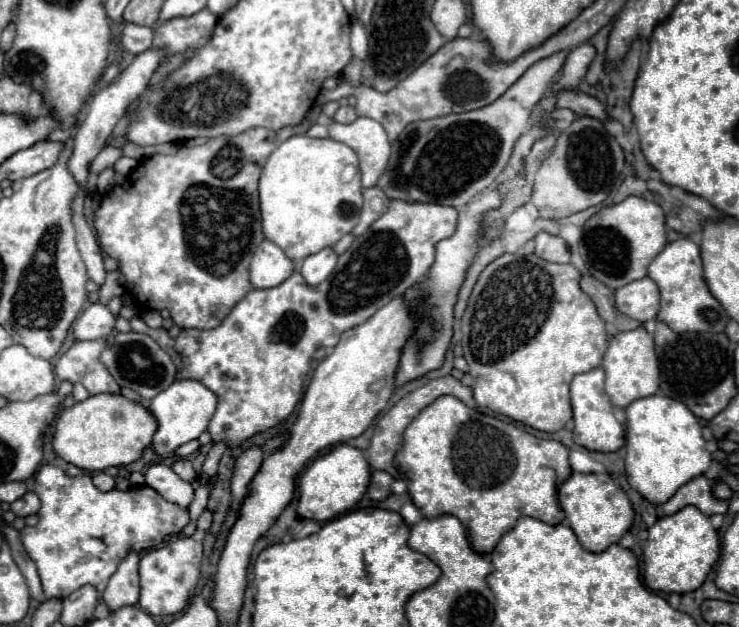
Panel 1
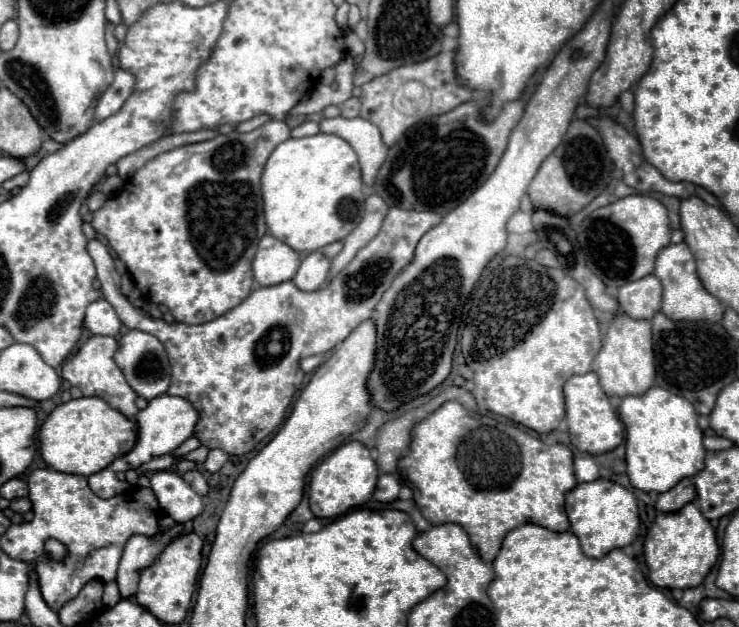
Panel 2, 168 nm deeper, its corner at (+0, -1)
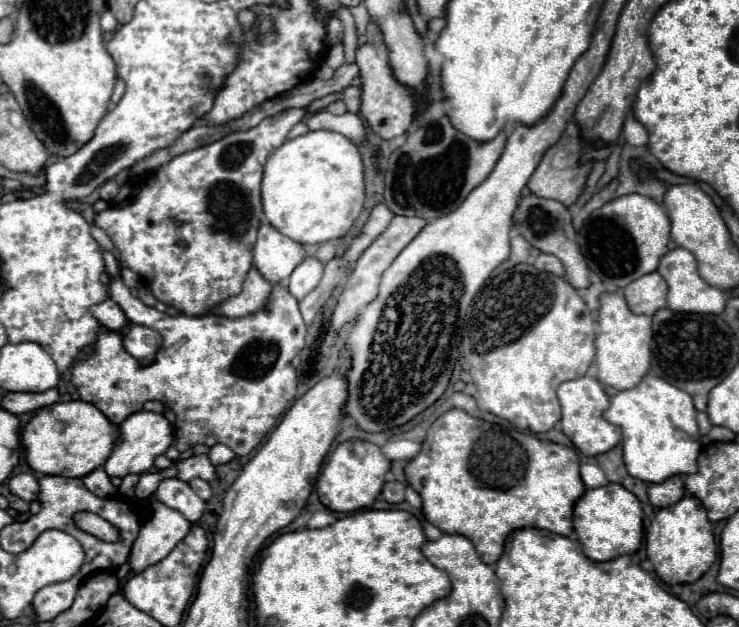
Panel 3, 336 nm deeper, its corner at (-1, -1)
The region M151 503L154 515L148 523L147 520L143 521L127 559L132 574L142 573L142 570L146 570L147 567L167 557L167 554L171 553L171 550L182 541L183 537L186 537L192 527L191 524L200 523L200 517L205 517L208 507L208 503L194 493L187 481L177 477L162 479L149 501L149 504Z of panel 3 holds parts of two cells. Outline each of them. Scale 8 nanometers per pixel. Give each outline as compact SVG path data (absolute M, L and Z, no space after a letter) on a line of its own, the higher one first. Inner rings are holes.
M177 477L162 479L153 493L153 498L169 509L182 513L190 523L200 523L200 517L205 517L208 503L200 499L187 481Z
M153 497L151 503L154 515L148 523L143 521L127 559L132 574L142 573L142 570L162 561L192 527L182 513L169 509Z

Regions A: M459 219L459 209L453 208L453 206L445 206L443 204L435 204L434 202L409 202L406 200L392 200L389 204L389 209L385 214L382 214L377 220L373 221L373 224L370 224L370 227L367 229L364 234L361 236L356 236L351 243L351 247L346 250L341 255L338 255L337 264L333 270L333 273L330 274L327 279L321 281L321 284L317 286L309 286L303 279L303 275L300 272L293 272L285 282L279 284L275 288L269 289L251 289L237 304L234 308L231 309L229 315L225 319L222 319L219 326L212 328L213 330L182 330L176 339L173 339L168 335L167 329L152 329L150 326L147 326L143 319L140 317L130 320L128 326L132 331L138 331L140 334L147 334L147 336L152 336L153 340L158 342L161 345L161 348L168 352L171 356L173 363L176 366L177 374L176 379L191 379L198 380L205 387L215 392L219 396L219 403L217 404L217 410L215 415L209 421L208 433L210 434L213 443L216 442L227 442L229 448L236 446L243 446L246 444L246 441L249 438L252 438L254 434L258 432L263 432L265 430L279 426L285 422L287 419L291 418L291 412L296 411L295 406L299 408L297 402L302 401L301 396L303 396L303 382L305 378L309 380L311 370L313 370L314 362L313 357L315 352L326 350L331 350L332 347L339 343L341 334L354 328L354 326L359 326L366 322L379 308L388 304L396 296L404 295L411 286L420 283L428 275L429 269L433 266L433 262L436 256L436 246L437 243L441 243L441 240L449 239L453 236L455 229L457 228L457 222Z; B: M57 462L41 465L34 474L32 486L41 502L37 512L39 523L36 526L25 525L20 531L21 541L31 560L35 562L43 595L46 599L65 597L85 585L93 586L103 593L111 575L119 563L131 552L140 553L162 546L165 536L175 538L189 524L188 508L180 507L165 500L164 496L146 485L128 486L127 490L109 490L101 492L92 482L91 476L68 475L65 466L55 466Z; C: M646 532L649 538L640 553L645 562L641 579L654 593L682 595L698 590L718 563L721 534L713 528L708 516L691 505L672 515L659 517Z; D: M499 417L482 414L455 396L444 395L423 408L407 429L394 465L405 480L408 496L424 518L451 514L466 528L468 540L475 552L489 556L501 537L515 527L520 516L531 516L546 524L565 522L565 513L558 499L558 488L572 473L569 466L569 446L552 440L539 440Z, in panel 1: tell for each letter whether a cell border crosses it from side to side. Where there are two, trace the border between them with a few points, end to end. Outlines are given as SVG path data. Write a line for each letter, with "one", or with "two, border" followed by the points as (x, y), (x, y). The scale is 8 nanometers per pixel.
A: one
B: one
C: one
D: one

